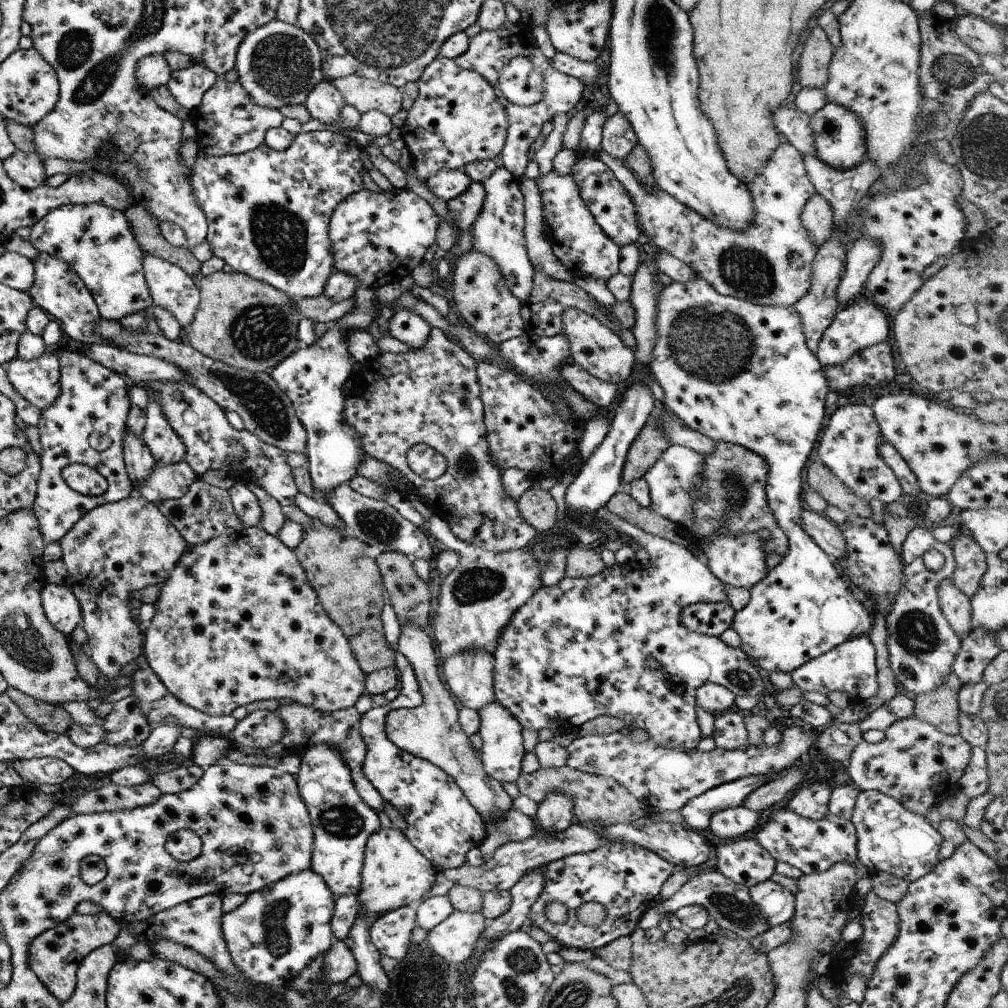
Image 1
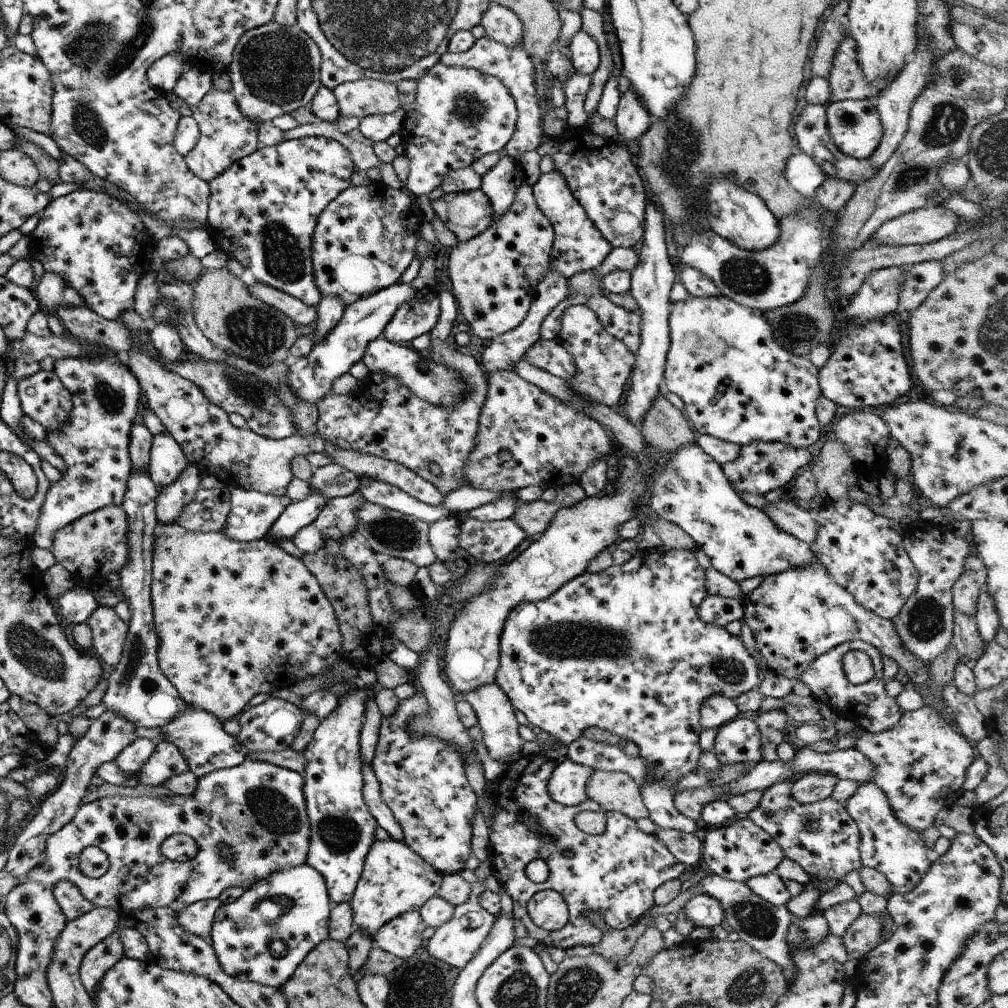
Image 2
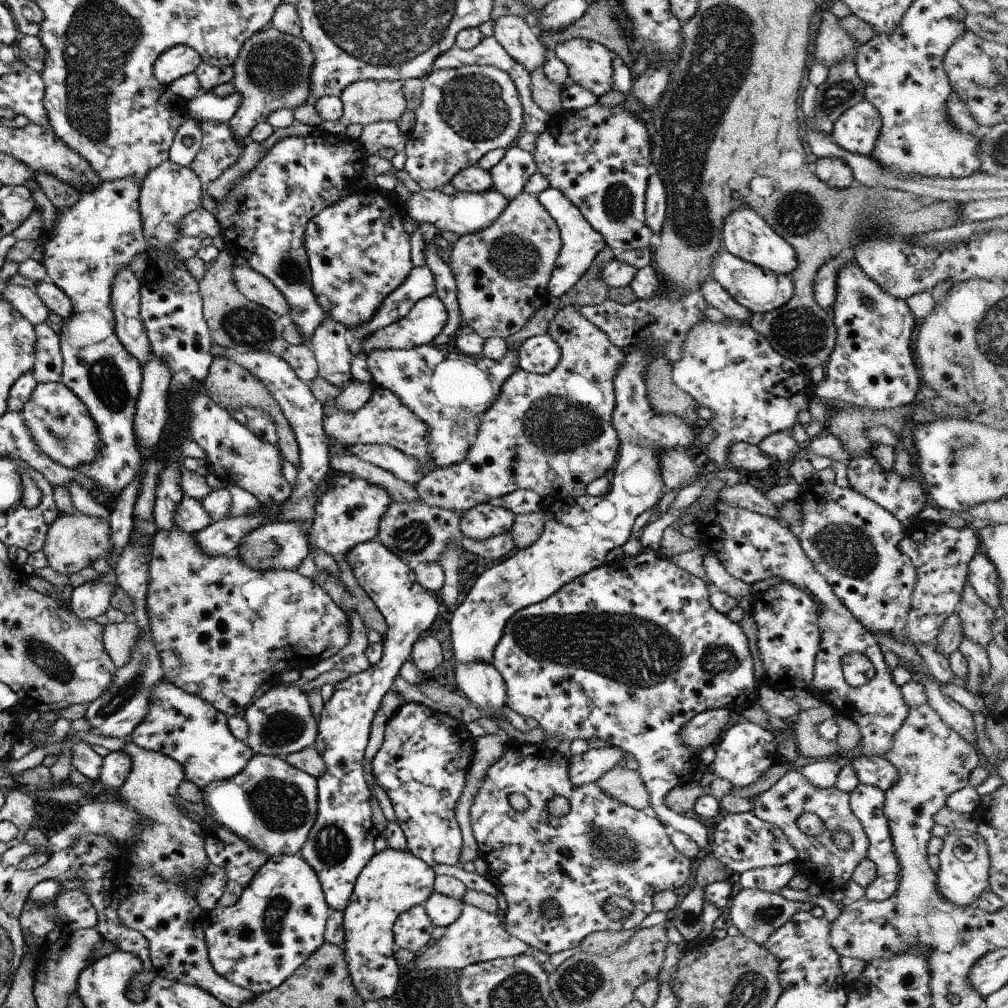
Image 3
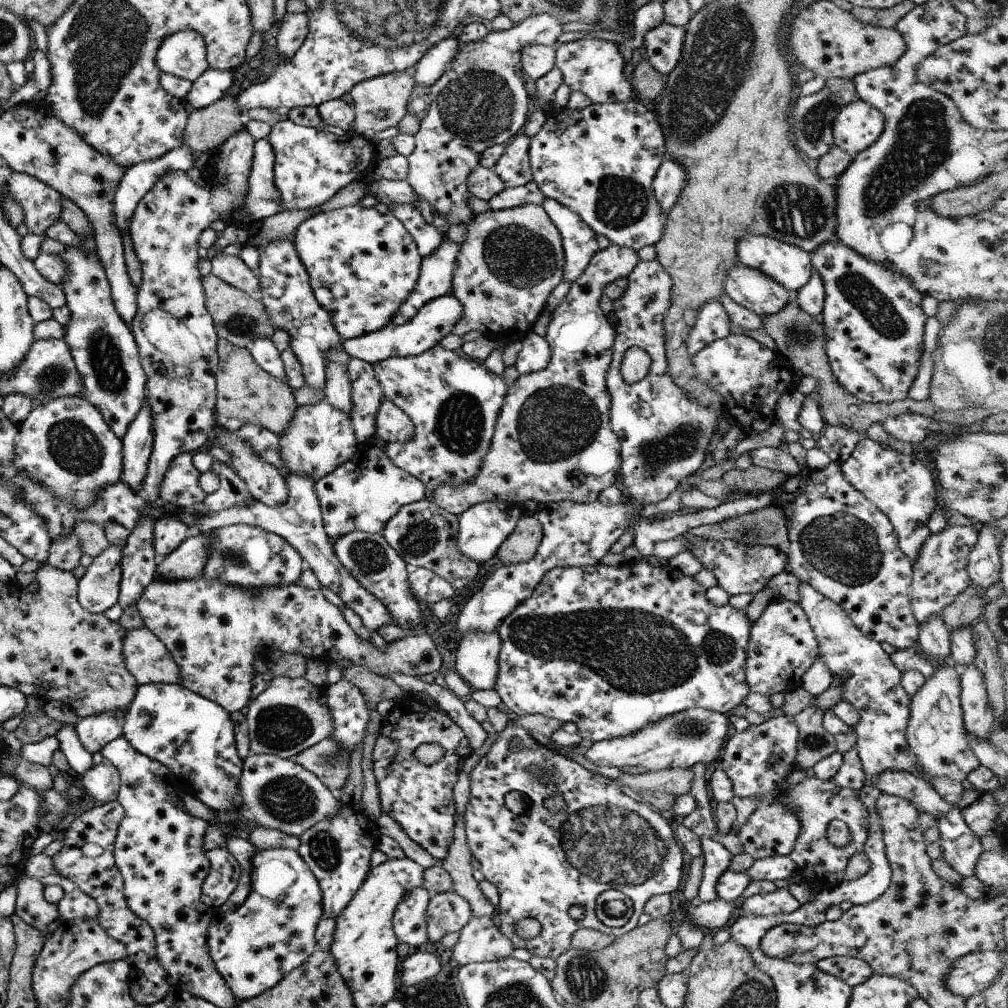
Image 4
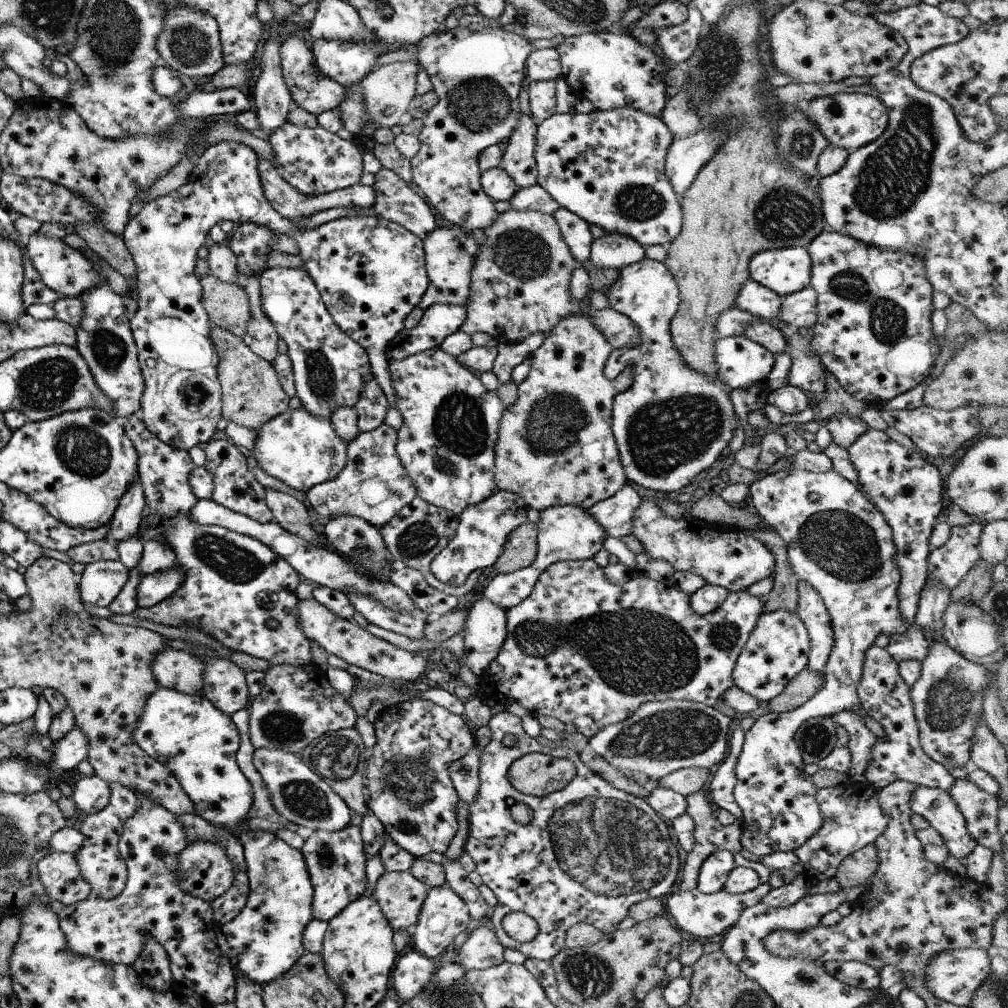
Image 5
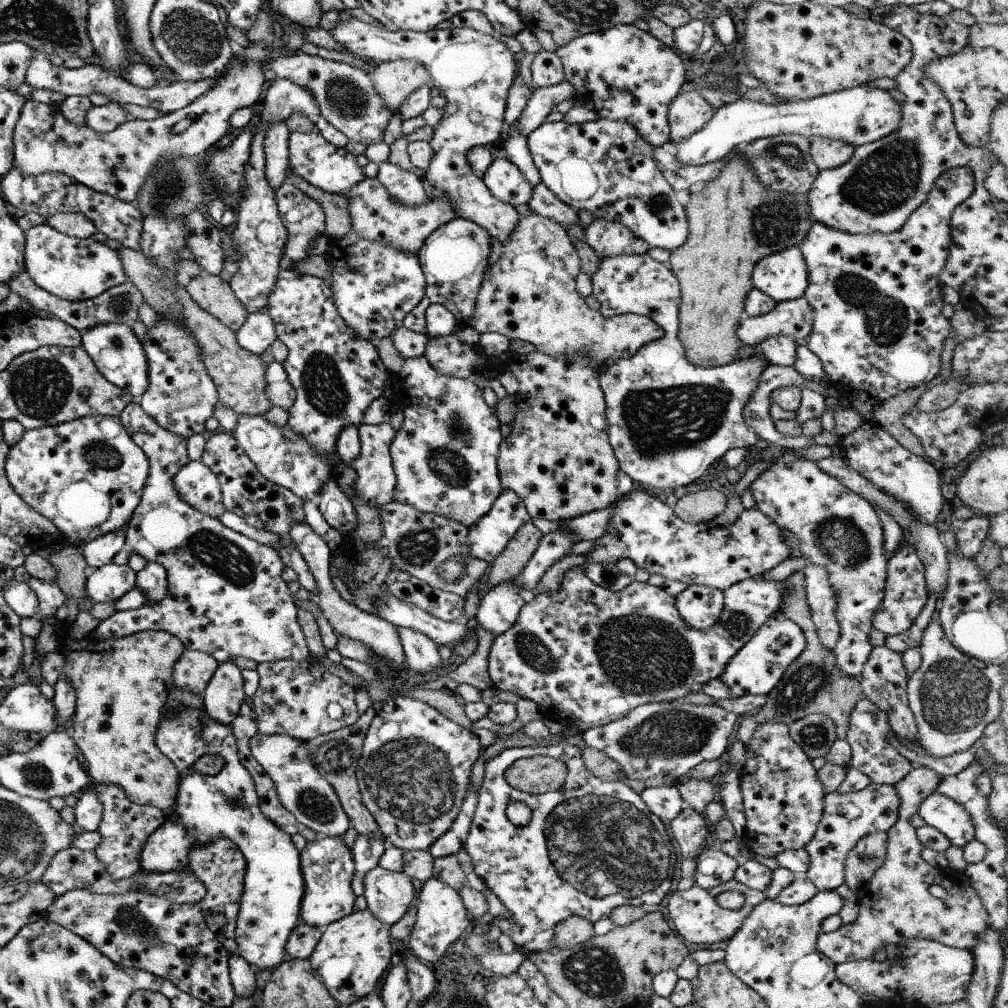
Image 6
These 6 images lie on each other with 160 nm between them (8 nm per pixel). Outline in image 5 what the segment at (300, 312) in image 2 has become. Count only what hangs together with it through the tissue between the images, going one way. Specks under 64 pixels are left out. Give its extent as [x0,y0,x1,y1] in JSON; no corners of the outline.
[205,242,243,286]

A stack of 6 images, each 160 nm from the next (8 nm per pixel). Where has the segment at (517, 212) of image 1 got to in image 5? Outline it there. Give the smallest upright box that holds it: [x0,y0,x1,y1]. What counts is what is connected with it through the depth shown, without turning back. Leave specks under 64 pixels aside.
[499,113,536,188]

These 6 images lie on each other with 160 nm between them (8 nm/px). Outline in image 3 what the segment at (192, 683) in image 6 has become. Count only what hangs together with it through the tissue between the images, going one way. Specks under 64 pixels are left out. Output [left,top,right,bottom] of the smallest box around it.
[102,617,142,669]

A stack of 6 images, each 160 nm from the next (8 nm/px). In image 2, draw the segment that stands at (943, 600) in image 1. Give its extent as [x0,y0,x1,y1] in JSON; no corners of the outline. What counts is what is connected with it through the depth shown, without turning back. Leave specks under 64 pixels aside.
[951,611,984,662]

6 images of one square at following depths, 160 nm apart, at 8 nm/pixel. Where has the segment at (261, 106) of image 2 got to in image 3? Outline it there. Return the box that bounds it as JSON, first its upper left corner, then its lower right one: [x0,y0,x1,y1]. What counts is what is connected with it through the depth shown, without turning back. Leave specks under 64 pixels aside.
[228,26,312,144]

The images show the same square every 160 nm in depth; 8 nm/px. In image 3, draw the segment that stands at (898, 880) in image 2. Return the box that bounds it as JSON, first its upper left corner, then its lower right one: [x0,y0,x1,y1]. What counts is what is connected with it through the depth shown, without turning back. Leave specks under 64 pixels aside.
[848,783,899,901]

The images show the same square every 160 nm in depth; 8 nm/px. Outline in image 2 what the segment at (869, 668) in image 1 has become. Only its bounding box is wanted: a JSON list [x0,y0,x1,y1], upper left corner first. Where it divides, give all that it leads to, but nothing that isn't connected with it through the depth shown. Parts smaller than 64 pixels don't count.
[798,639,902,734]

